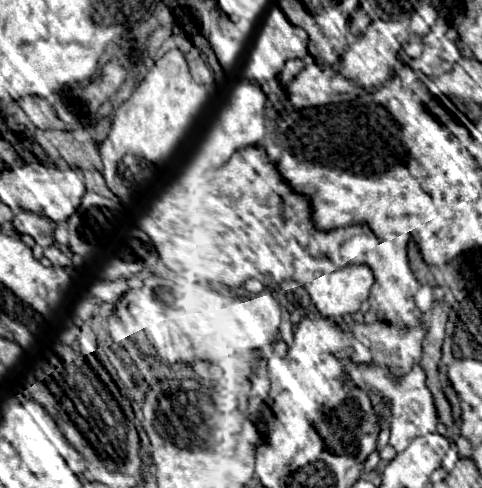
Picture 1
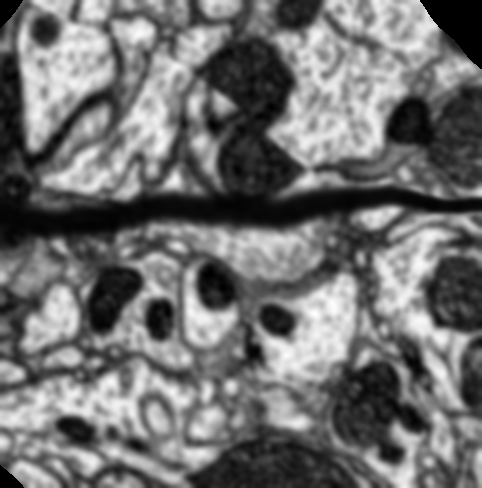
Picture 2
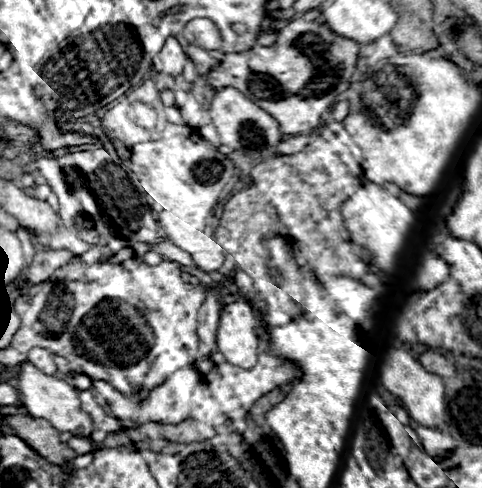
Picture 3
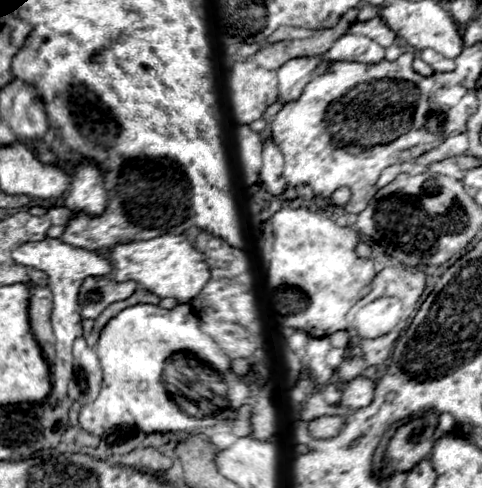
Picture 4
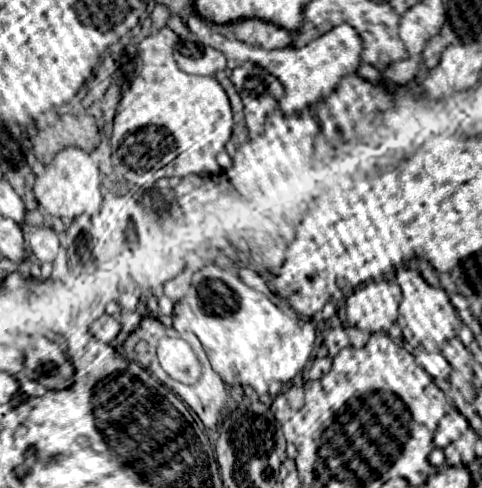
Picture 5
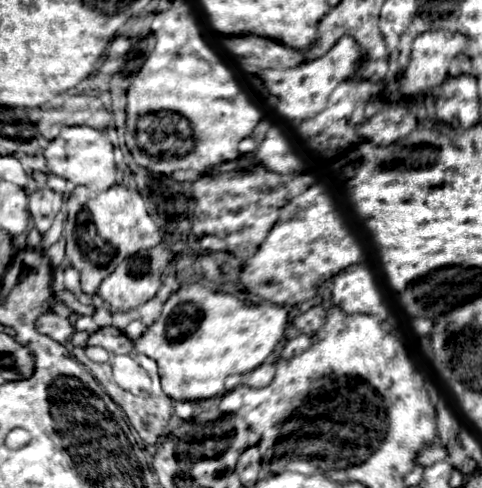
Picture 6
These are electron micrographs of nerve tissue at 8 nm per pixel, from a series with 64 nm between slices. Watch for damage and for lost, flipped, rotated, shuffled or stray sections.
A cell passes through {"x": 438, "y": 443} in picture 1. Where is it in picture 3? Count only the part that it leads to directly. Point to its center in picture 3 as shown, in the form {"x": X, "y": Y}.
{"x": 47, "y": 397}

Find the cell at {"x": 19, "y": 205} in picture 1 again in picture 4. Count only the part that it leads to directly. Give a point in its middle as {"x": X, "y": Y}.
{"x": 263, "y": 468}

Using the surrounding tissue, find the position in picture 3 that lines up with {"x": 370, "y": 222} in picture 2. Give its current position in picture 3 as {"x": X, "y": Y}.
{"x": 232, "y": 315}

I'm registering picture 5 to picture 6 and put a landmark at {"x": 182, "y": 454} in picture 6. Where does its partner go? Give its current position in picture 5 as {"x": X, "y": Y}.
{"x": 240, "y": 448}

